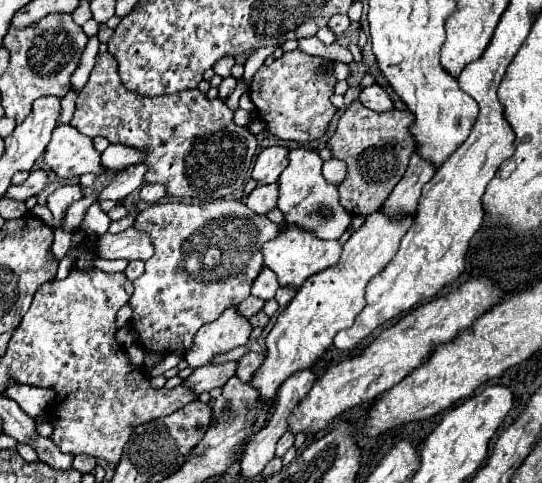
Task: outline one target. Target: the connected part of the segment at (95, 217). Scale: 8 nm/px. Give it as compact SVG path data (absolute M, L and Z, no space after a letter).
M94 201L92 207L86 211L82 231L94 231L102 235L104 231L108 231L108 225L110 225L110 217L100 209L100 203Z

